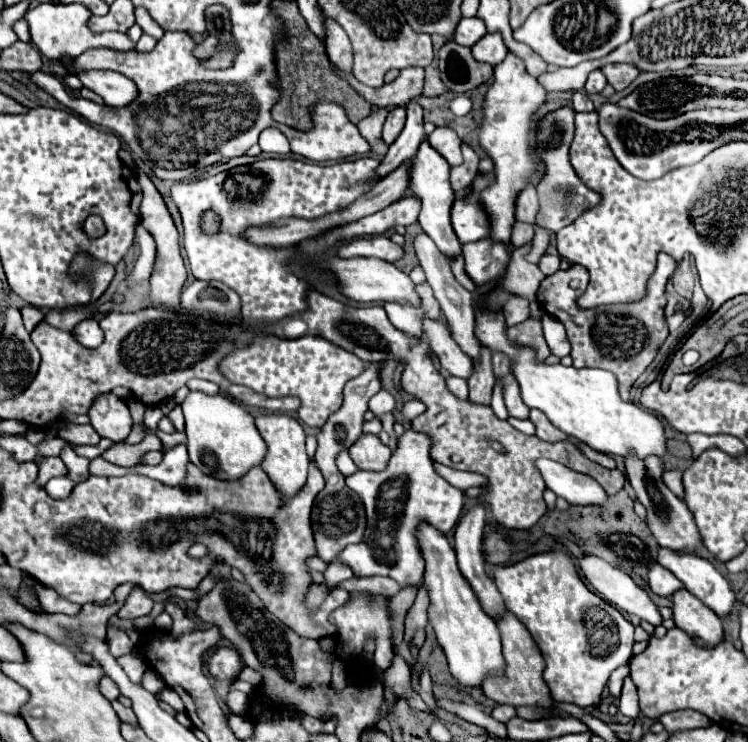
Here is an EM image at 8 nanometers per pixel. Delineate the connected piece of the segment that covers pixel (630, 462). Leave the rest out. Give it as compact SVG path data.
M628 453L624 457L624 465L626 465L626 475L628 481L638 497L638 501L646 507L648 511L648 527L652 531L652 535L656 537L660 547L668 547L668 549L676 549L676 551L688 551L694 553L696 547L702 545L698 527L692 519L692 513L688 511L686 503L682 499L678 499L664 483L662 483L662 473L664 473L664 461L660 457L646 457L646 459L638 459L636 453Z

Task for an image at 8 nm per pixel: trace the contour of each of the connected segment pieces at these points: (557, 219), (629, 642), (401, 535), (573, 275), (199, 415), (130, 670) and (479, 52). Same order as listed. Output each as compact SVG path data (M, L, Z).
M562 107L550 115L544 117L544 121L540 123L540 131L538 131L538 155L540 159L546 163L546 175L542 177L542 181L538 183L536 191L540 197L540 215L536 219L536 223L540 227L546 227L550 231L560 231L562 227L574 223L584 211L582 207L594 207L596 203L600 203L600 195L596 195L594 191L590 191L580 177L576 175L568 151L570 151L570 143L574 139L574 111L570 107Z
M562 551L540 553L512 567L496 567L494 581L504 605L524 623L546 661L544 681L552 699L596 707L610 673L632 657L634 625L584 585L572 557Z
M408 429L398 439L398 447L384 471L376 473L358 469L346 477L346 485L360 495L368 515L364 541L360 545L350 545L340 553L340 559L352 567L354 575L384 575L394 579L400 587L422 585L424 559L414 537L418 523L428 521L436 525L438 531L446 533L456 527L464 505L464 491L452 487L442 475L436 473L430 449L432 439L426 433Z
M660 253L658 267L648 281L646 299L630 305L606 305L586 311L576 305L576 297L588 287L588 271L582 265L572 265L568 271L556 271L554 275L548 275L538 289L538 301L544 305L544 311L562 321L566 327L568 339L572 343L570 355L574 359L574 367L598 367L612 371L618 379L620 397L624 401L628 401L630 387L654 361L660 345L668 337L668 325L664 319L666 283L674 271L676 261L670 255Z
M190 391L180 407L186 417L190 461L206 475L216 479L240 479L240 475L246 475L250 467L262 463L266 443L256 431L254 417L232 397L222 393L206 395L202 391Z
M126 654L117 658L117 661L132 682L141 684L142 675L148 667L145 660Z
M484 35L484 39L480 39L472 47L472 57L492 67L502 63L506 55L508 55L508 49L504 47L504 41L500 39L500 35Z

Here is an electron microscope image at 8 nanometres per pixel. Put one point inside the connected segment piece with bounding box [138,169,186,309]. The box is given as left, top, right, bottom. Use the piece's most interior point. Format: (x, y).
(169, 274)

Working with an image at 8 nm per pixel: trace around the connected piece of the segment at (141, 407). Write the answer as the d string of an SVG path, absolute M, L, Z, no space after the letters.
M130 398L127 404L130 409L133 422L135 424L141 424L144 429L147 428L143 421L146 406L135 398Z

